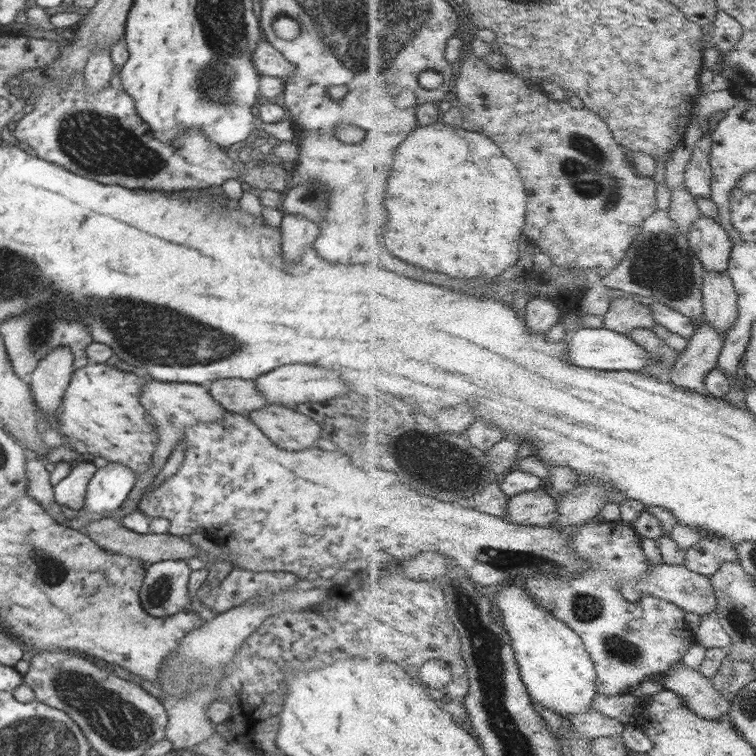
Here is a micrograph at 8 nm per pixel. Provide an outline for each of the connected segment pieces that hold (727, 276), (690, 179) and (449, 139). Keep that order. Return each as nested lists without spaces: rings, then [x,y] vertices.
[[[729,271],[708,272],[703,288],[703,301],[705,302],[704,319],[706,323],[712,323],[724,335],[724,341],[728,332],[734,330],[736,323],[739,322],[740,305],[739,292],[737,291],[735,280]]]
[[[707,131],[705,136],[699,140],[687,170],[685,185],[694,194],[696,200],[699,198],[713,198],[715,180],[715,172],[711,161],[713,146],[714,137],[712,137],[712,132]]]
[[[439,121],[414,130],[396,152],[396,166],[388,190],[388,248],[402,260],[446,272],[454,278],[492,280],[516,266],[521,258],[528,204],[528,192],[518,166],[492,137]]]

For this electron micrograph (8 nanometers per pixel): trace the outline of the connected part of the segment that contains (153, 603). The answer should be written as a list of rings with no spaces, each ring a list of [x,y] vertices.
[[[184,560],[148,565],[139,590],[140,603],[152,617],[168,617],[192,608],[188,584],[192,570]]]

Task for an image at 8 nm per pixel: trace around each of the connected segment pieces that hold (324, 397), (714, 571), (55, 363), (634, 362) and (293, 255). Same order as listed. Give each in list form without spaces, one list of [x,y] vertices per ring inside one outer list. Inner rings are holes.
[[[294,364],[294,366],[282,366],[255,379],[257,391],[269,402],[276,402],[278,405],[295,406],[304,403],[317,403],[328,401],[328,398],[346,394],[346,386],[340,382],[336,372],[306,366],[306,364]]]
[[[706,535],[700,545],[687,552],[687,566],[712,578],[717,577],[726,562],[741,562],[737,546],[728,537]]]
[[[56,347],[40,360],[28,376],[34,401],[47,419],[54,419],[73,373],[74,355],[70,347]]]
[[[588,328],[572,331],[568,336],[569,359],[578,366],[597,368],[600,370],[624,370],[644,371],[651,364],[655,364],[655,358],[650,351],[637,344],[630,335],[604,328]]]
[[[285,213],[281,222],[281,248],[288,263],[299,261],[306,247],[313,244],[319,235],[319,225],[301,214]]]

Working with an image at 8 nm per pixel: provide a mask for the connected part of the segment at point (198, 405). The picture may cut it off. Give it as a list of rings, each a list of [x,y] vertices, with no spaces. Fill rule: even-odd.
[[[148,378],[147,383],[143,386],[143,391],[140,393],[139,401],[153,421],[153,424],[158,428],[159,444],[153,463],[148,466],[146,472],[137,478],[132,490],[130,490],[126,500],[122,503],[121,511],[119,515],[116,516],[116,518],[120,520],[126,515],[139,510],[142,493],[146,491],[147,486],[153,483],[154,477],[164,466],[166,458],[171,454],[173,447],[180,442],[183,428],[198,423],[223,420],[223,416],[230,413],[219,402],[216,402],[212,398],[207,385],[169,383],[154,379],[150,380],[150,378]]]

